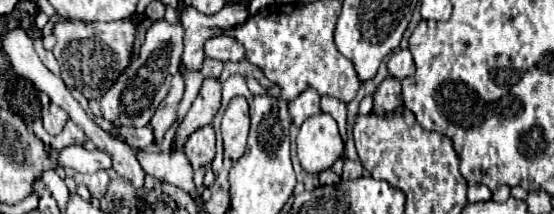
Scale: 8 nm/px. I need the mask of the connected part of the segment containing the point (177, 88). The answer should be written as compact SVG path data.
M180 73L172 79L172 87L168 97L160 103L160 107L156 109L154 119L150 121L150 125L156 129L156 141L162 139L164 131L176 121L176 111L178 111L178 103L184 95L184 79L180 77Z

